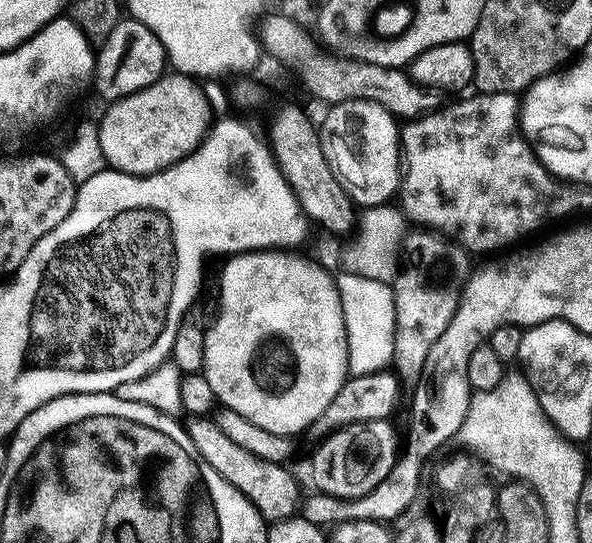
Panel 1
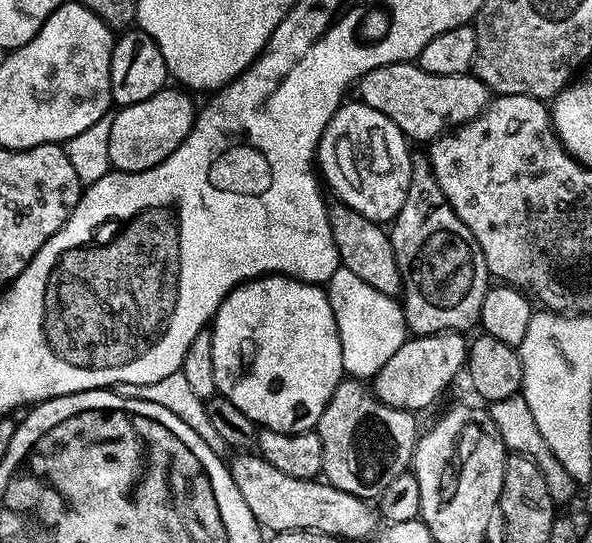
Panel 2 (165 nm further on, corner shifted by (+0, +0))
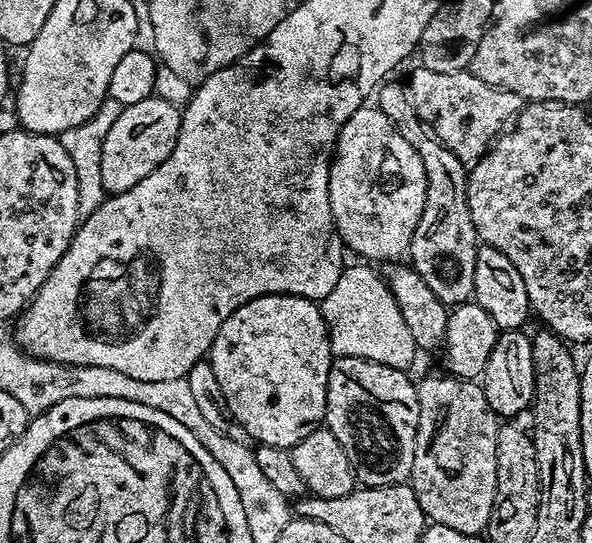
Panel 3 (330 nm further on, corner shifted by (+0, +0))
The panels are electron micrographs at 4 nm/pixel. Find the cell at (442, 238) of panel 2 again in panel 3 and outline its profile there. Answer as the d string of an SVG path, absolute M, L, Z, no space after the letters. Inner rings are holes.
M388 83L379 85L374 96L375 107L386 114L386 118L390 118L398 134L402 134L402 138L406 138L406 142L414 146L418 158L422 158L422 170L426 170L426 202L422 206L422 218L418 218L418 226L414 226L412 241L406 253L407 259L422 282L426 282L426 286L430 286L430 290L438 294L441 302L449 306L469 303L473 299L478 237L470 218L466 165L453 152L446 150L444 143L436 139L421 122L410 106L407 87L403 83Z

